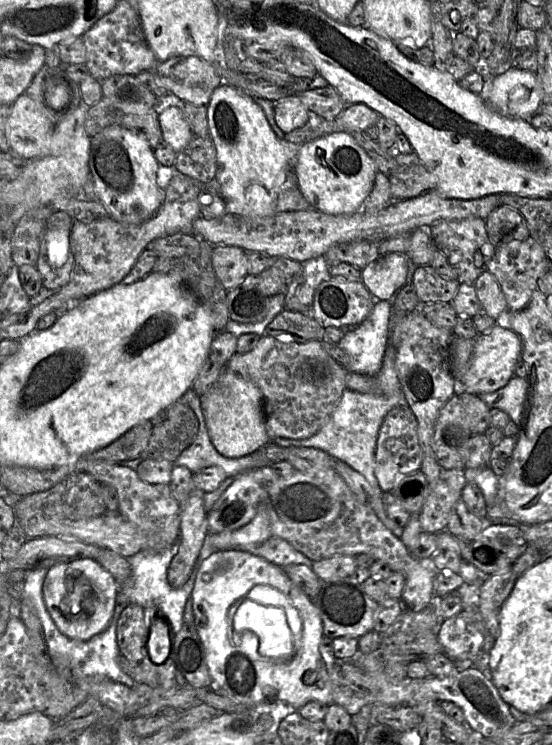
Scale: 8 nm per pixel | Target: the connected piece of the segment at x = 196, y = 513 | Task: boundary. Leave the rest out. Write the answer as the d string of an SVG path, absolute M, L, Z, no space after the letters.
M194 486L186 503L181 506L180 539L168 569L168 582L173 588L181 588L190 578L209 533L203 494Z

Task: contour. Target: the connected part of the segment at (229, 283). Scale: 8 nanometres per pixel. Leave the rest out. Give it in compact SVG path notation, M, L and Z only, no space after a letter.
M214 246L212 265L219 282L227 291L239 286L249 275L247 251L238 246Z

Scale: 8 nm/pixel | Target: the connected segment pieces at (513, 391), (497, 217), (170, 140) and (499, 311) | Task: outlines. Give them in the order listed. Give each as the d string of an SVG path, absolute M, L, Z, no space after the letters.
M513 376L501 389L478 396L490 409L498 408L506 412L510 420L519 426L527 389L528 382L525 377Z
M498 206L485 219L486 231L494 247L513 240L530 237L527 223L522 214L508 206Z
M172 105L159 114L163 143L175 152L186 148L194 137L190 124L178 105Z
M488 271L482 272L475 280L474 287L484 310L495 321L507 317L507 302L496 278Z

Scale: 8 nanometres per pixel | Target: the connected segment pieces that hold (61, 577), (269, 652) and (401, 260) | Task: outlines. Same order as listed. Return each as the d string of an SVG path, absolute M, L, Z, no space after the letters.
M73 559L53 565L44 580L43 598L58 629L67 637L86 641L109 625L120 584L96 560Z
M245 598L234 616L233 628L238 636L245 632L257 635L258 653L264 658L277 659L293 652L292 632L281 607Z
M394 252L380 256L362 269L361 281L372 294L374 303L391 301L406 284L408 271L408 257L404 253Z

